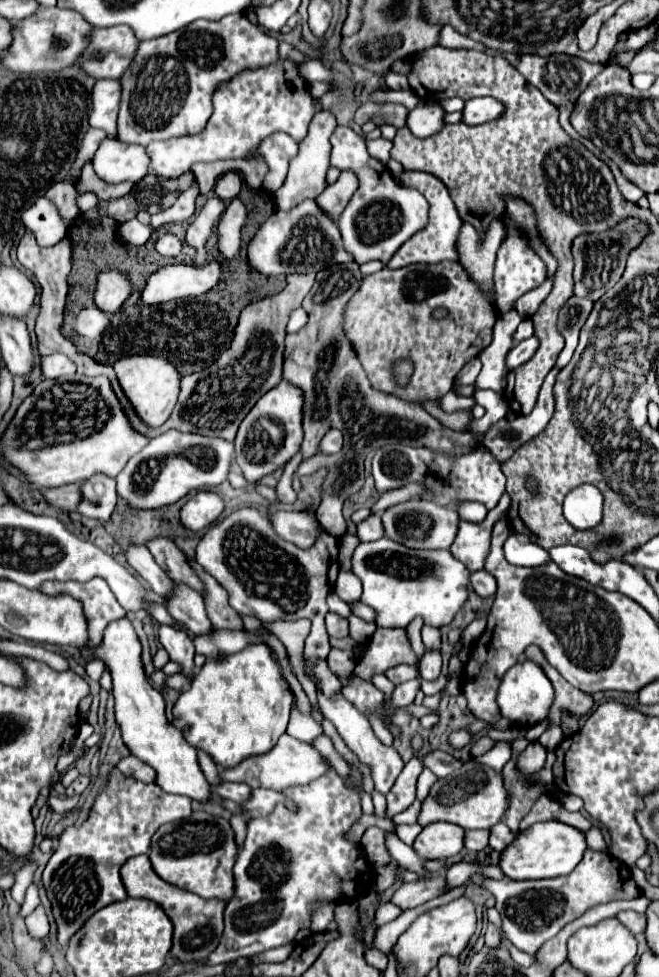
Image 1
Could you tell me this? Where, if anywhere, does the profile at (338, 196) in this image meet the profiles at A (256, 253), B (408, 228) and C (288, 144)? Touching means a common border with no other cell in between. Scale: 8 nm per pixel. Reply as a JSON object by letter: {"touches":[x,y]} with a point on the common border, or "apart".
{"A":{"touches":[325,213]},"B":{"touches":[352,194]},"C":"apart"}

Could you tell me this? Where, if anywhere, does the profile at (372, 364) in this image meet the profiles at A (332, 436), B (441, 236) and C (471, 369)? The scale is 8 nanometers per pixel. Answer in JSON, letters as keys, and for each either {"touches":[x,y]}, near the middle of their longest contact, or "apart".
{"A":"apart","B":{"touches":[421,262]},"C":{"touches":[462,368]}}

